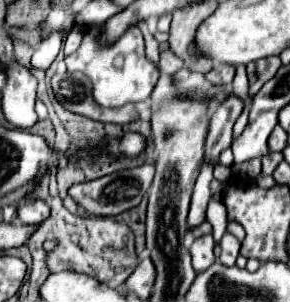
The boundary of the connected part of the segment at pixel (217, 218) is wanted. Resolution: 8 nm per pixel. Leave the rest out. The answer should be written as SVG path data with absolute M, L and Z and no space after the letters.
M211 197L206 211L206 219L213 228L212 235L215 240L214 253L218 259L221 252L219 242L227 229L227 210L225 205Z

